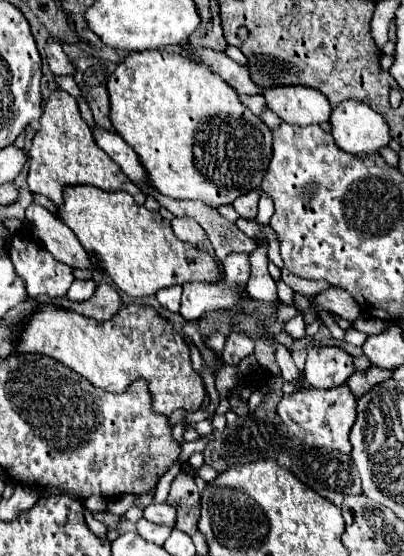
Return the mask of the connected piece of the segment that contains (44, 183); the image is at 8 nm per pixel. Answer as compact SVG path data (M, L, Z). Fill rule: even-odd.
M56 89L48 103L44 105L44 113L40 117L40 129L36 131L30 147L30 171L28 171L28 187L32 193L40 193L48 197L56 207L64 203L62 191L72 185L92 185L102 191L126 191L134 197L138 205L144 205L142 191L122 173L122 169L94 143L90 135L90 127L80 117L76 99Z

